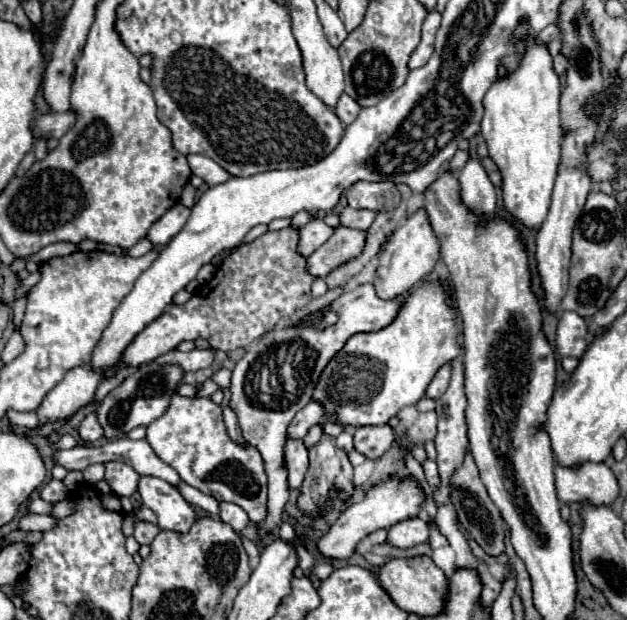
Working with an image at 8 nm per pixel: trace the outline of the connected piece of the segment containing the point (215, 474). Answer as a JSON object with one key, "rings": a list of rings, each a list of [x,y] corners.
{"rings":[[[174,395],[168,411],[148,425],[148,443],[154,453],[174,467],[180,479],[218,501],[240,505],[252,523],[266,517],[266,473],[262,455],[252,445],[238,445],[228,437],[222,407],[208,397]]]}

